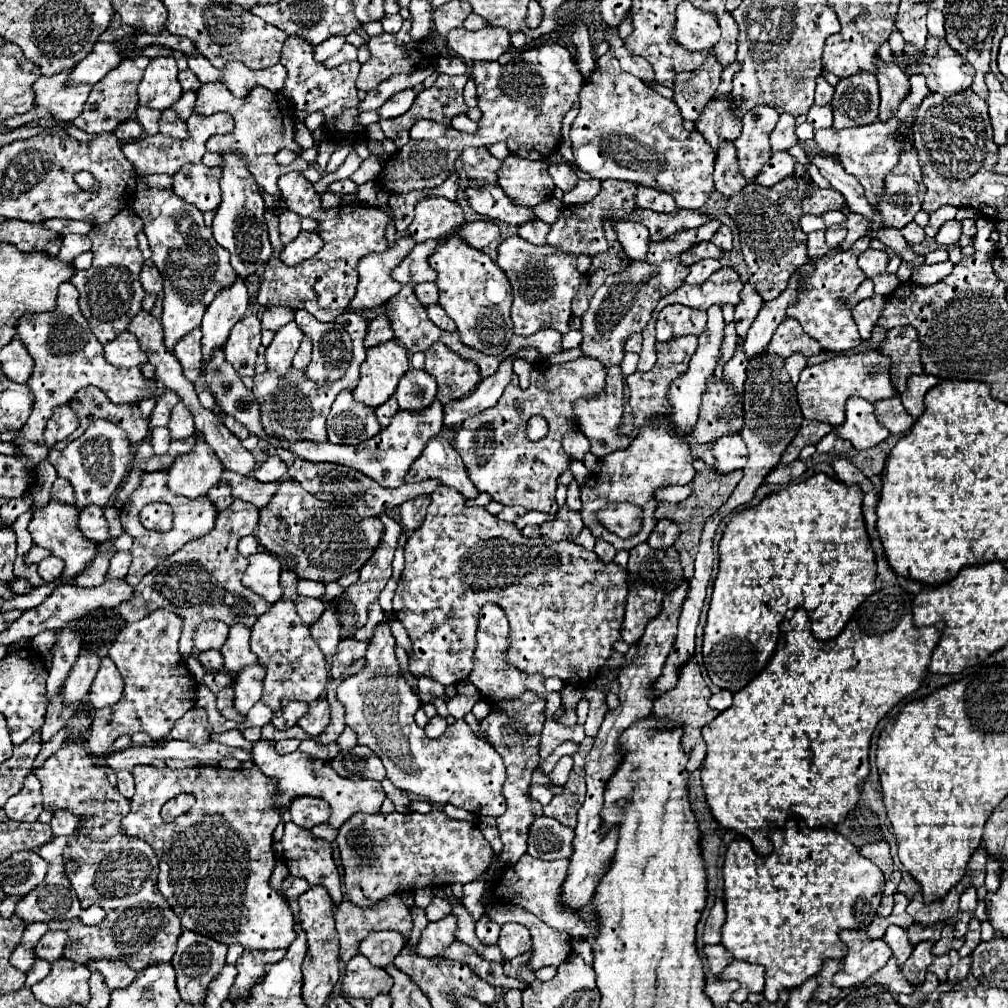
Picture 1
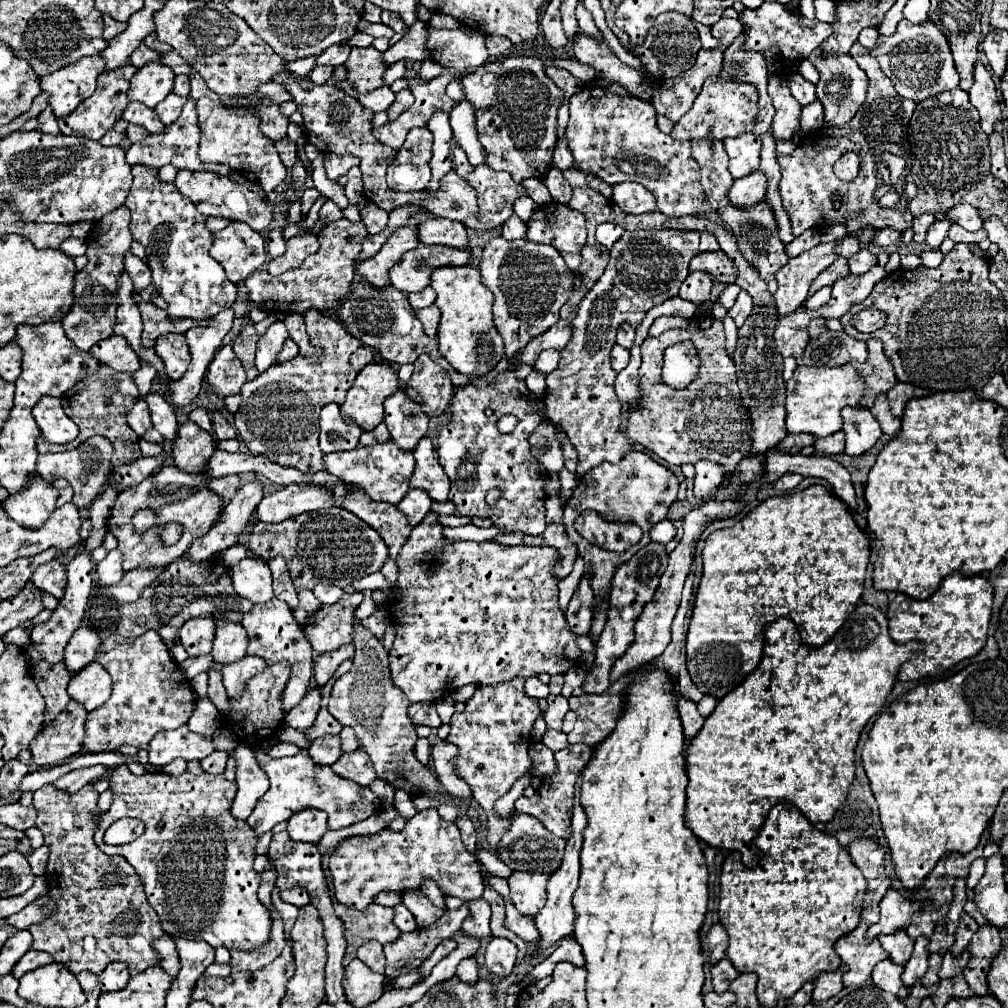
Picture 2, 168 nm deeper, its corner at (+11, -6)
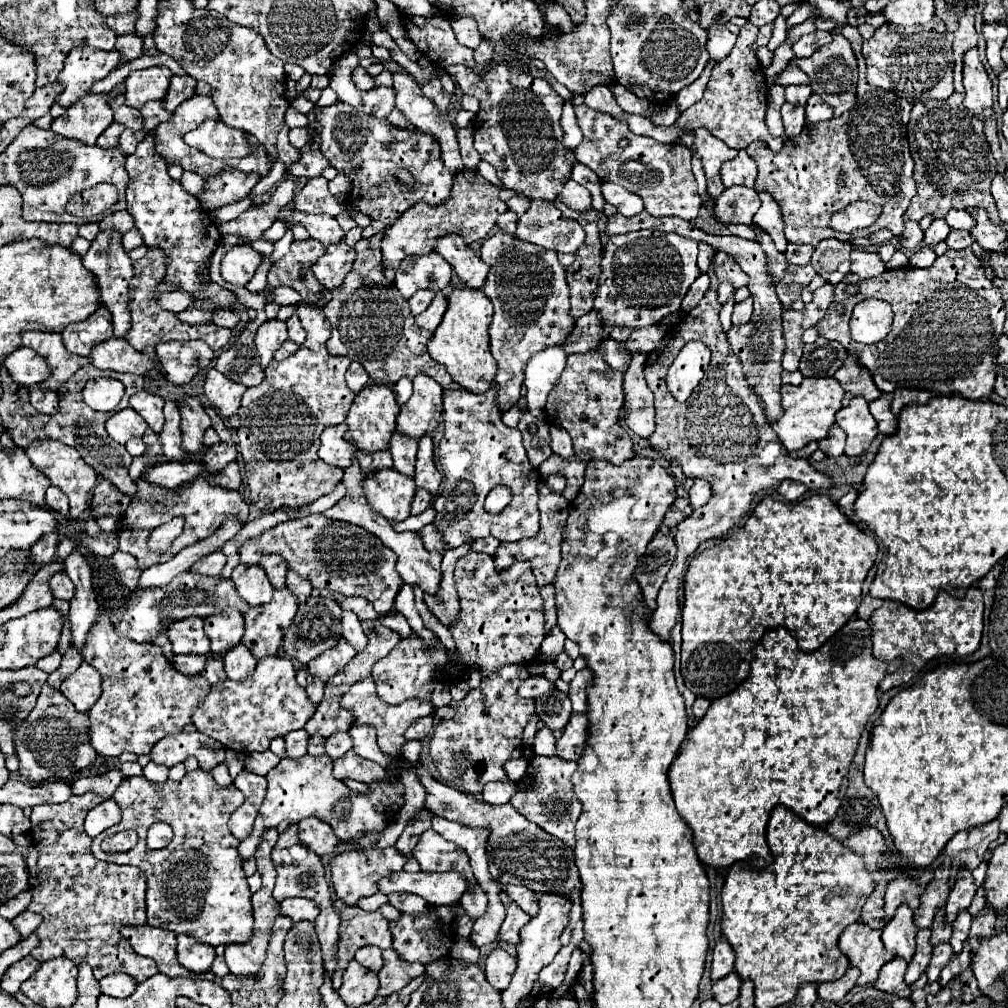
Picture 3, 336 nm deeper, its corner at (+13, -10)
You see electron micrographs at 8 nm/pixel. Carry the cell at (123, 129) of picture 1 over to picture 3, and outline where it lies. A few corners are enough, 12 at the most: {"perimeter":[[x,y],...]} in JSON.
{"perimeter":[[112,123],[96,145],[102,149],[116,147],[124,127]]}

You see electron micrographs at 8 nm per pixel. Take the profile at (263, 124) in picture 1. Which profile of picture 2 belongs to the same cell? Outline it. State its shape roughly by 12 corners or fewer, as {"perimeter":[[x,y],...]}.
{"perimeter":[[196,101],[200,159],[270,193],[286,179],[260,117]]}

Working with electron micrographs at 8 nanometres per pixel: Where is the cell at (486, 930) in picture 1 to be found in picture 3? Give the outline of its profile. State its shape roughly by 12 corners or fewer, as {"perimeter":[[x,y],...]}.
{"perimeter":[[480,885],[468,887],[460,905],[478,919],[488,905]]}

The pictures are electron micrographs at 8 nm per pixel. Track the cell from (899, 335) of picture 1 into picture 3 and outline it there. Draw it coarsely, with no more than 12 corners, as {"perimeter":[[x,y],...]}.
{"perimeter":[[848,357],[834,373],[844,389],[842,407],[856,395],[868,401],[882,393],[870,373]]}

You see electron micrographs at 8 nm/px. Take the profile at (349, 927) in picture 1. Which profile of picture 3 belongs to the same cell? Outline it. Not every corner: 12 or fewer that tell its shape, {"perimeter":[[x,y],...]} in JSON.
{"perimeter":[[340,899],[334,903],[342,923],[338,967],[340,989],[342,973],[364,945],[392,947],[388,919]]}

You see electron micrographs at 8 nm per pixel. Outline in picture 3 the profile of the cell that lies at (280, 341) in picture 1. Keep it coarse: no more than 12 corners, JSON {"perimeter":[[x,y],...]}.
{"perimeter":[[268,319],[256,331],[256,349],[266,367],[288,339],[286,323]]}

